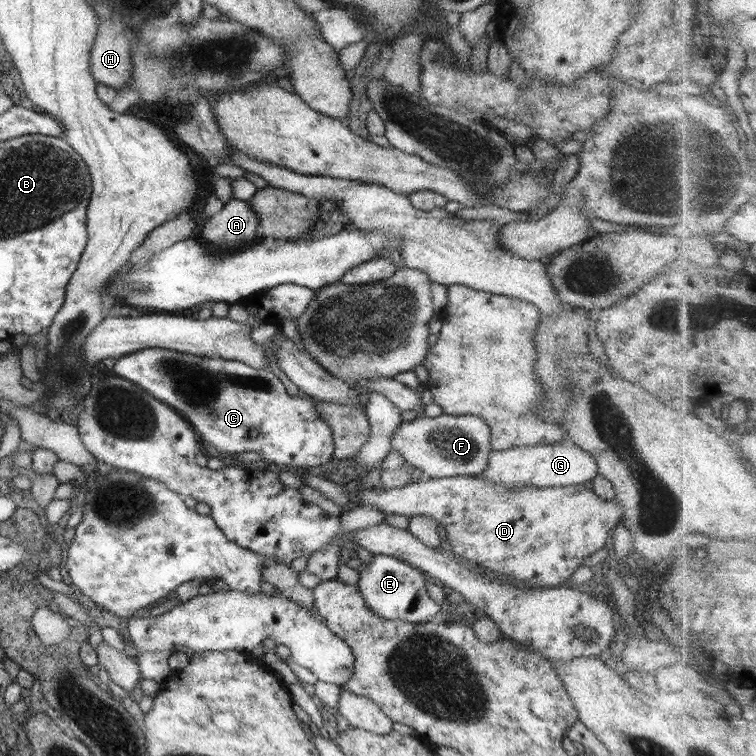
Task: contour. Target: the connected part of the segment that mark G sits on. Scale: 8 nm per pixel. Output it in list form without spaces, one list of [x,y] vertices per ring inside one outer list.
[[[560,442],[550,445],[518,446],[508,450],[493,450],[488,466],[481,472],[482,480],[497,482],[501,486],[537,486],[552,488],[582,485],[596,481],[597,461],[575,443]]]

